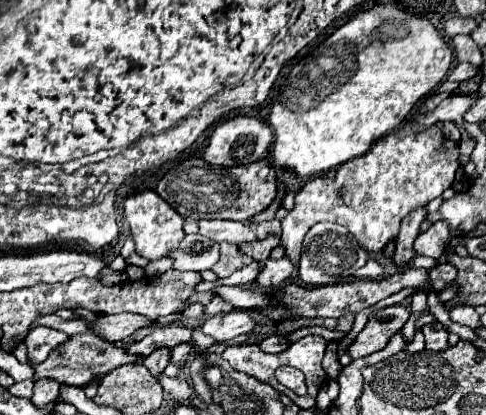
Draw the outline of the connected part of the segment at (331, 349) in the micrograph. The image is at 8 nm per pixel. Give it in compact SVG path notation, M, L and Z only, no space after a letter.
M329 341L327 343L322 366L330 379L337 379L337 375L341 371L341 365L337 361L337 341Z

